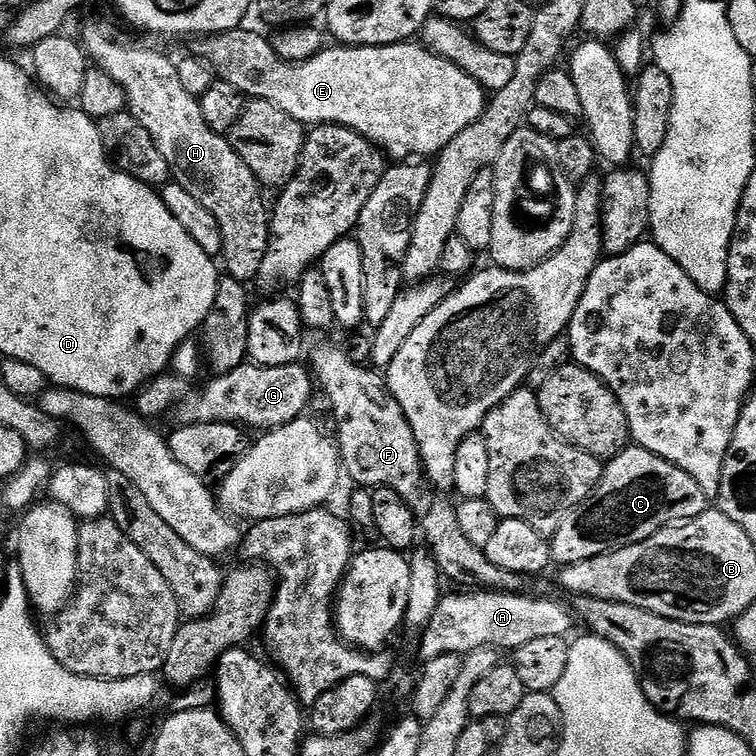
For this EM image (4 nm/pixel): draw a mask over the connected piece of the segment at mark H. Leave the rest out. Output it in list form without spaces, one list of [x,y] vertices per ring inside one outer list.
[[[88,24],[82,35],[84,51],[88,59],[95,67],[101,68],[124,91],[124,103],[127,111],[132,113],[146,130],[150,130],[150,138],[154,138],[154,146],[162,150],[162,158],[166,158],[171,179],[182,186],[182,190],[188,191],[191,196],[210,214],[214,216],[214,222],[218,224],[218,230],[222,232],[222,250],[219,259],[222,268],[229,276],[235,276],[237,280],[245,282],[255,281],[258,270],[262,270],[262,258],[266,258],[266,246],[270,238],[270,204],[264,201],[265,193],[258,182],[258,178],[242,158],[234,150],[227,136],[220,136],[210,126],[206,126],[206,118],[202,118],[202,106],[199,99],[190,95],[182,82],[178,82],[178,70],[174,60],[155,52],[152,48],[135,48],[132,44],[123,44],[116,40],[116,32],[108,24]]]

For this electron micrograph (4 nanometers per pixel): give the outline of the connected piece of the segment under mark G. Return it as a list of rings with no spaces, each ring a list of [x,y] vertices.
[[[245,362],[238,370],[230,370],[230,374],[212,378],[205,388],[191,391],[175,407],[175,423],[180,426],[239,424],[259,430],[280,428],[305,415],[304,407],[312,396],[312,388],[314,390],[313,377],[303,363],[261,368],[258,364]]]

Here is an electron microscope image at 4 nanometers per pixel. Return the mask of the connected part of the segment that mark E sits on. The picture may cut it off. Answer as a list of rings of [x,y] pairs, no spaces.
[[[244,31],[220,32],[201,39],[197,43],[200,45],[194,49],[195,55],[209,64],[219,79],[230,82],[230,86],[243,92],[245,97],[270,102],[278,106],[282,114],[290,114],[290,118],[305,126],[346,126],[362,134],[393,161],[408,162],[413,158],[435,157],[447,144],[454,142],[466,126],[478,122],[484,113],[486,93],[483,86],[474,82],[466,70],[434,55],[419,43],[387,44],[381,48],[325,46],[309,60],[286,61],[275,52],[267,35],[264,37],[256,32]]]

